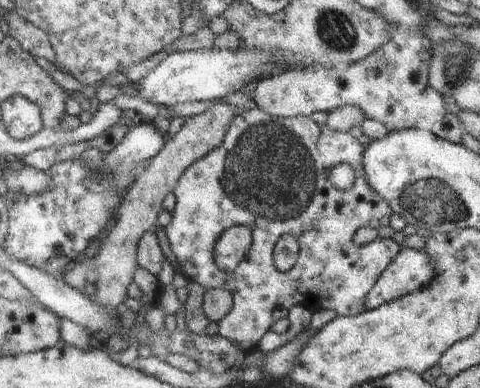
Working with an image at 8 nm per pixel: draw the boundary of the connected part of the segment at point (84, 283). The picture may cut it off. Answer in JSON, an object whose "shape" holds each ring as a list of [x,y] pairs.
{"shape":[[[216,103],[205,113],[186,119],[182,128],[166,142],[159,155],[150,160],[147,167],[138,169],[137,183],[125,196],[118,211],[118,222],[106,239],[101,242],[96,257],[83,259],[83,262],[77,262],[70,266],[67,283],[72,288],[81,291],[87,299],[91,299],[111,311],[122,309],[122,304],[127,299],[129,285],[133,283],[135,271],[139,266],[137,246],[141,237],[147,231],[153,230],[153,226],[157,223],[157,217],[163,209],[165,197],[177,189],[179,179],[185,173],[185,169],[225,143],[229,127],[233,125],[233,119],[236,116],[234,109],[233,105]]]}

